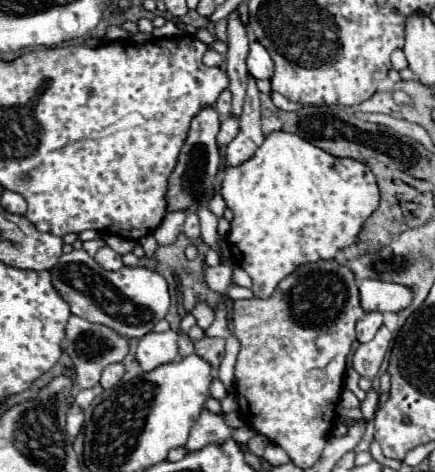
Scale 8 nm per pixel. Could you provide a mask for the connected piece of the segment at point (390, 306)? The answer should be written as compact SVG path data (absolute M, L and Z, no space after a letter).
M364 279L360 283L360 303L364 311L402 311L412 303L412 289L400 283Z

